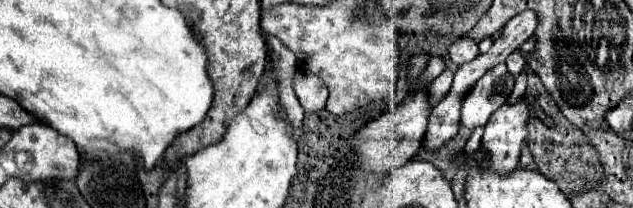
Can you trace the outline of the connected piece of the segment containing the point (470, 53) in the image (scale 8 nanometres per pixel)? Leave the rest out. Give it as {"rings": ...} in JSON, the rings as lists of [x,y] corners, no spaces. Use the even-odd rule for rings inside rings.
{"rings":[[[462,37],[448,47],[448,59],[456,65],[472,61],[474,57],[478,57],[478,45],[476,45],[476,41],[472,41],[468,37]]]}

